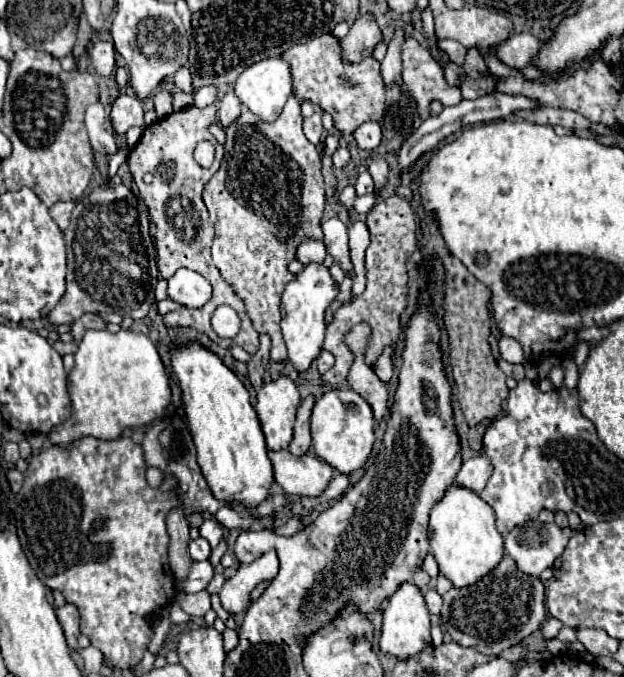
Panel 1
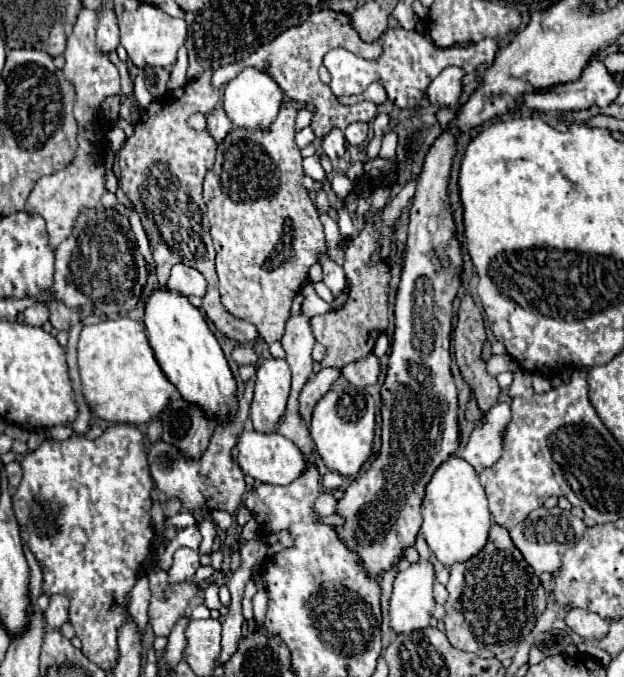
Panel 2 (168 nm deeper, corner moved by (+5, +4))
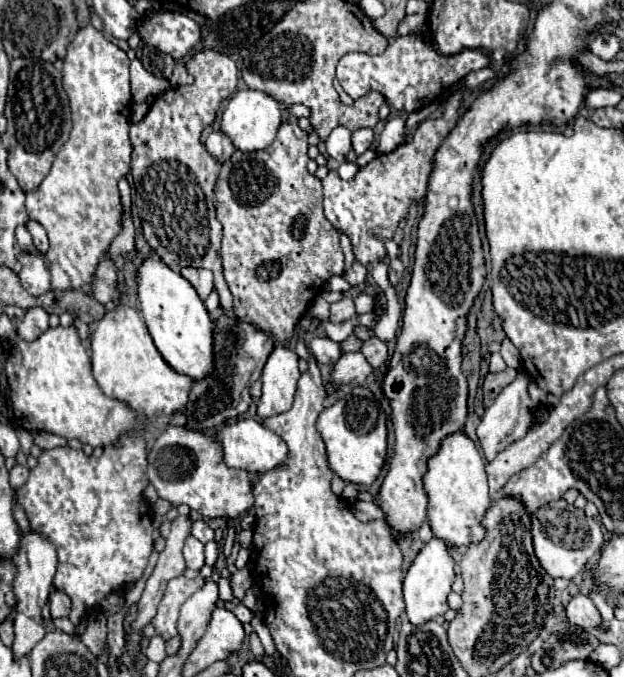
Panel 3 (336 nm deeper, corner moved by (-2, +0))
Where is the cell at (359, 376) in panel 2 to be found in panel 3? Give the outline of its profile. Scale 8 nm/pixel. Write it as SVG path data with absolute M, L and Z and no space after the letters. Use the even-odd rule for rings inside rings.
M370 337L370 339L364 341L364 345L362 345L362 355L368 359L368 363L370 363L374 369L378 369L378 367L386 361L386 357L388 357L388 353L386 353L386 343L380 341L378 337Z

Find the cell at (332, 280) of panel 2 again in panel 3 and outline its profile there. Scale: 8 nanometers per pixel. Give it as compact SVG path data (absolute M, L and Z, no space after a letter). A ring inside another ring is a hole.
M344 297L336 303L330 305L330 321L332 323L342 323L342 321L348 321L356 315L356 309L354 309L354 301L350 297Z

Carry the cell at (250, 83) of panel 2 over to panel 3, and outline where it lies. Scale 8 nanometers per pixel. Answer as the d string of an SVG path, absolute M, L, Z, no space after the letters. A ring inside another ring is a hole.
M244 89L232 95L232 99L228 101L224 113L222 113L222 121L220 121L220 131L224 135L230 137L232 145L242 151L242 153L254 153L254 151L262 151L266 147L272 145L276 131L280 127L280 117L282 117L282 107L276 99L272 99L270 95L262 93L262 91L254 91L254 89Z

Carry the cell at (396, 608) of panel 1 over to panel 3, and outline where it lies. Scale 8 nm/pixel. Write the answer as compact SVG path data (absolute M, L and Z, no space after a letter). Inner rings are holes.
M432 537L432 541L428 541L420 553L416 555L414 563L408 567L406 575L404 575L404 603L406 603L406 615L410 619L410 623L414 625L422 625L430 619L434 619L436 615L444 615L448 611L448 593L450 593L450 585L456 577L454 571L454 557L450 553L450 545L446 545L446 541Z

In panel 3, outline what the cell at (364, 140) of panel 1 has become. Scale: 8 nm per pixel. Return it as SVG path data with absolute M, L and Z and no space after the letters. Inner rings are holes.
M358 129L352 133L352 147L356 155L362 155L374 141L374 131L372 129Z

